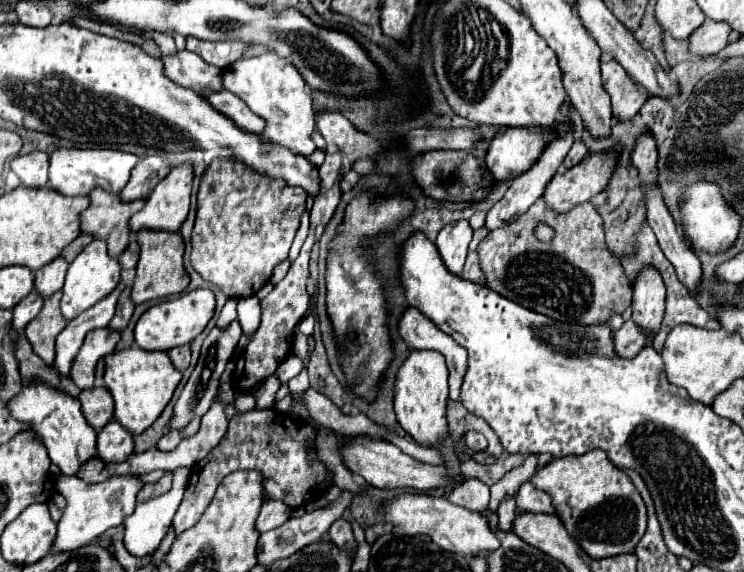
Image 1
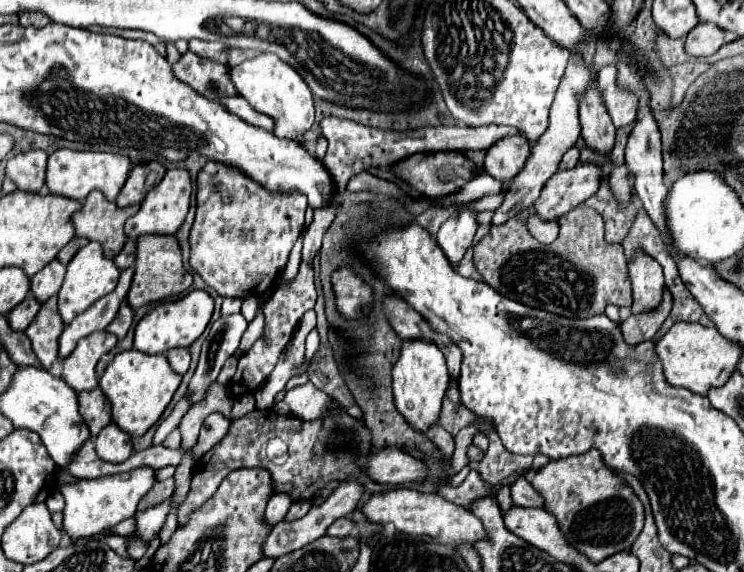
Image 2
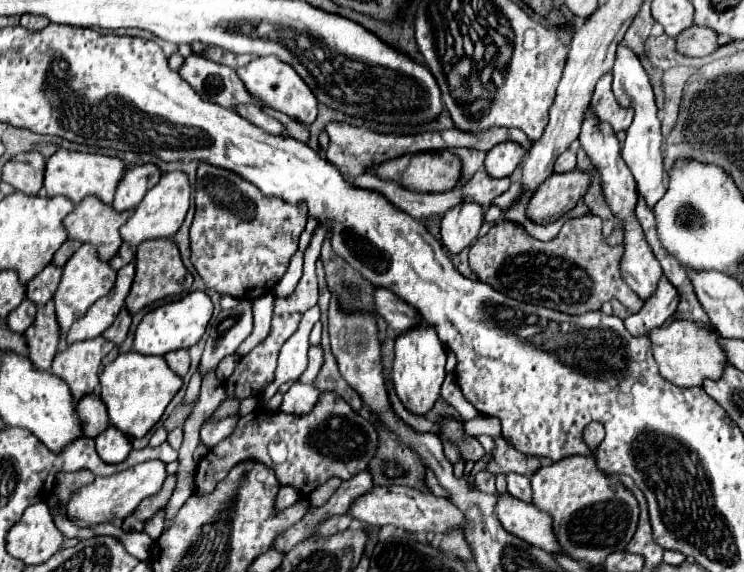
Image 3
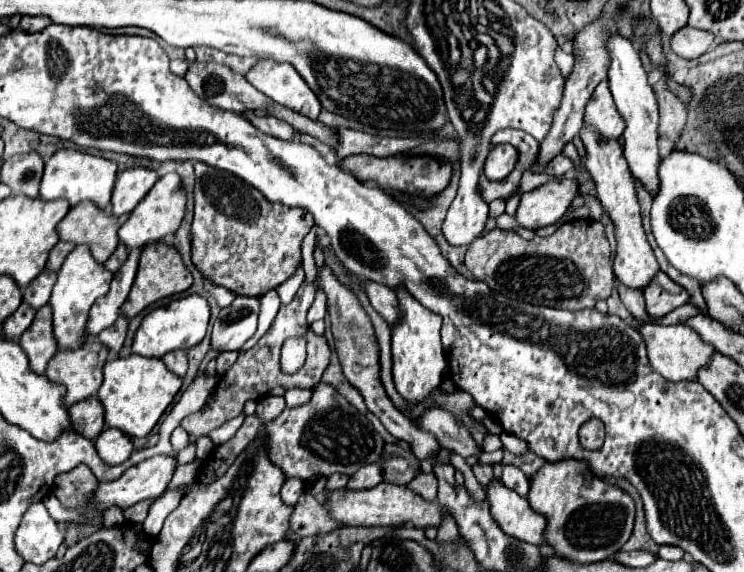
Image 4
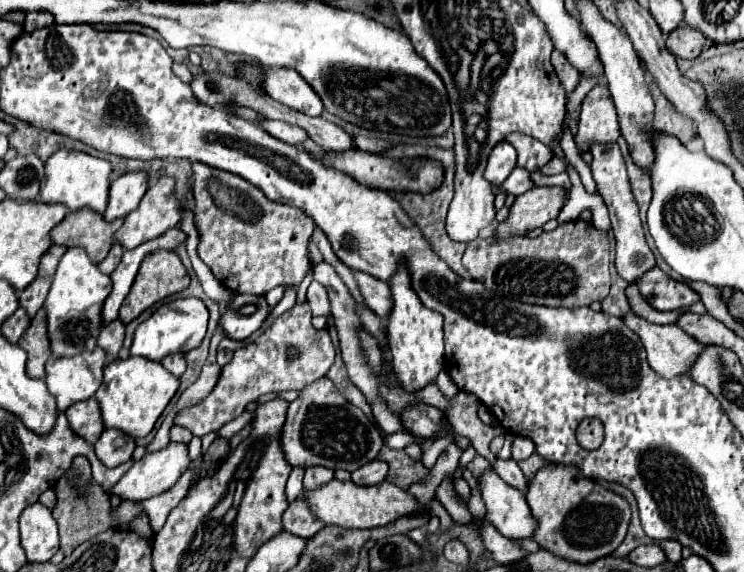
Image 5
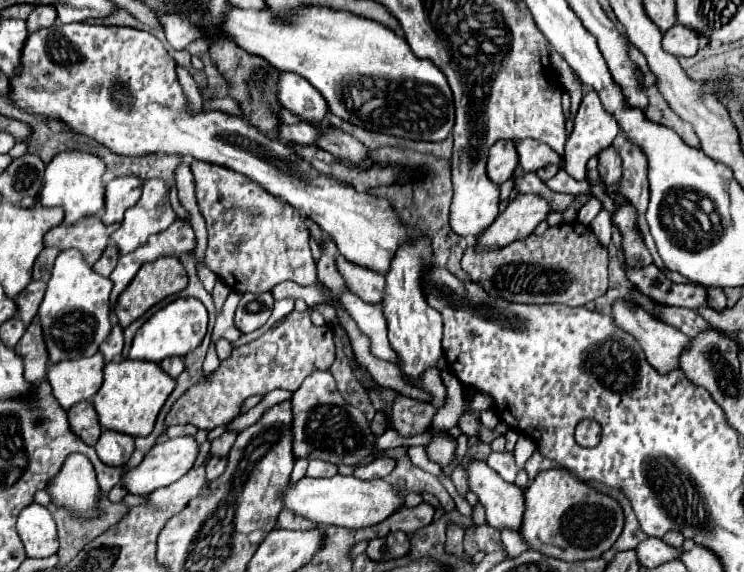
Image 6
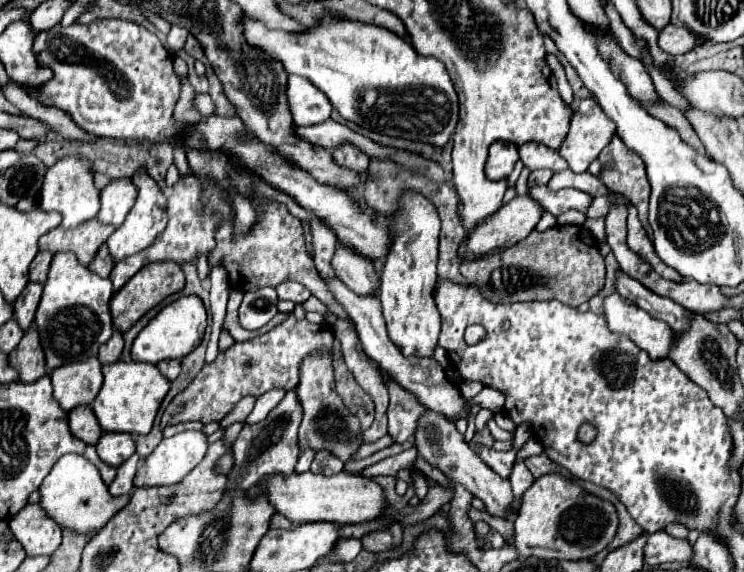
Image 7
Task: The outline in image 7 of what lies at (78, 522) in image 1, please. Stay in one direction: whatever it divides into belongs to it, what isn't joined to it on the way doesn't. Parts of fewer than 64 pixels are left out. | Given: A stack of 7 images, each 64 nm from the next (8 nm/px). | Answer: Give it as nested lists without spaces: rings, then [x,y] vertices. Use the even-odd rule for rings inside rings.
[[[188,430],[188,432],[180,432],[172,438],[164,438],[158,448],[146,458],[146,466],[142,470],[138,470],[134,484],[140,486],[170,486],[180,482],[184,476],[188,476],[194,466],[198,466],[208,450],[208,436],[202,430]]]

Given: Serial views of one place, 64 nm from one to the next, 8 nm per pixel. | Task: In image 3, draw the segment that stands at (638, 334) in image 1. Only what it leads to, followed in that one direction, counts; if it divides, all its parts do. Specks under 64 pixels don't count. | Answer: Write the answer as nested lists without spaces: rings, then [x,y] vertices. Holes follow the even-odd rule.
[[[660,278],[656,294],[652,294],[652,298],[644,302],[644,308],[638,314],[628,316],[624,324],[632,332],[632,336],[646,336],[654,326],[662,326],[664,320],[674,314],[678,304],[680,294],[676,294],[676,288],[666,278]]]

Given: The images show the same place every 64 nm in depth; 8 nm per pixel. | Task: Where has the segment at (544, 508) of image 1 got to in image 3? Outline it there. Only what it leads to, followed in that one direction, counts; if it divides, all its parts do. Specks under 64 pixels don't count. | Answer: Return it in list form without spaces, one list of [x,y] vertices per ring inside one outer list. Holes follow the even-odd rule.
[[[510,472],[506,474],[506,484],[508,484],[508,492],[524,502],[532,502],[532,488],[530,488],[530,480],[522,474]]]

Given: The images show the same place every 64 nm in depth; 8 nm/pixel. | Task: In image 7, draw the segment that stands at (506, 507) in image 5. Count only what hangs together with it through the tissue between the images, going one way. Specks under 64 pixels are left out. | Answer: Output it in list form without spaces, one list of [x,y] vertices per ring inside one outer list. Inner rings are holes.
[[[426,410],[416,426],[414,432],[414,446],[418,450],[418,454],[432,466],[436,466],[446,478],[450,478],[454,484],[462,484],[466,490],[470,490],[476,498],[480,498],[490,514],[502,516],[504,508],[514,500],[512,496],[512,488],[510,482],[500,478],[490,466],[480,462],[478,454],[474,454],[474,450],[470,448],[470,444],[464,440],[464,436],[456,430],[456,424],[452,420],[448,420],[444,414],[434,412],[434,410]]]

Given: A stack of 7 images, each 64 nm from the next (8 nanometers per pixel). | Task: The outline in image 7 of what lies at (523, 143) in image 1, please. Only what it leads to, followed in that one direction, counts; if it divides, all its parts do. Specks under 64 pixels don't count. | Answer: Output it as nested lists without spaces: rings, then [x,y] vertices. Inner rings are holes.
[[[504,140],[494,142],[490,146],[488,160],[486,160],[486,166],[484,166],[486,178],[488,180],[508,178],[516,160],[518,160],[518,148],[512,142],[504,142]]]

